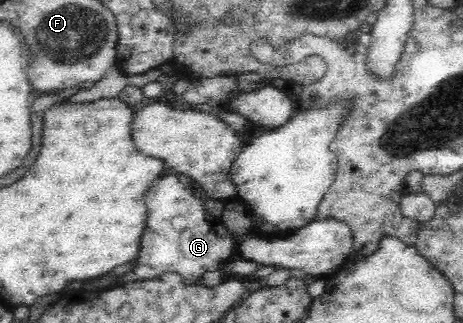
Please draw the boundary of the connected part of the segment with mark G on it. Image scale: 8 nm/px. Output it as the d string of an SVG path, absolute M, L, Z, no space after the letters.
M174 174L165 175L155 181L144 197L147 206L147 225L141 237L141 252L137 269L123 274L115 283L149 280L163 274L175 272L182 275L188 284L198 284L203 273L220 269L227 264L235 249L235 233L222 226L221 219L211 215L203 206L203 201L195 197Z

